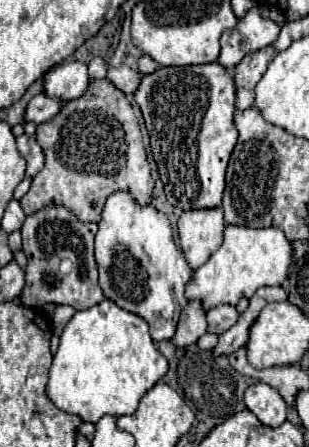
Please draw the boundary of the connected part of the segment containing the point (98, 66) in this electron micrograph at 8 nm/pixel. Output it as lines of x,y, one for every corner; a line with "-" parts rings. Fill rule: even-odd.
94,57
94,59
88,63
88,75
90,75
90,81
102,79
102,77
106,77
106,73
108,73
108,65
106,65
106,61
104,61
102,57

